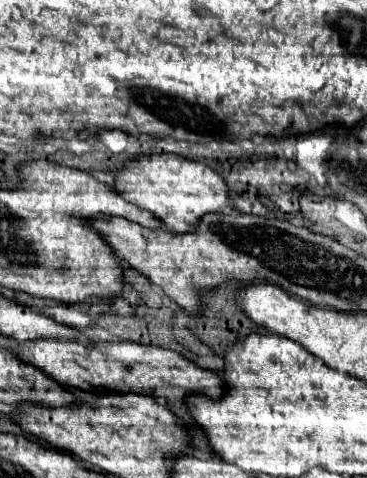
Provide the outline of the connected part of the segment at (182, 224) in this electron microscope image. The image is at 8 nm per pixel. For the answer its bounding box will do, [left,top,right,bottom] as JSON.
[114,153,230,233]

